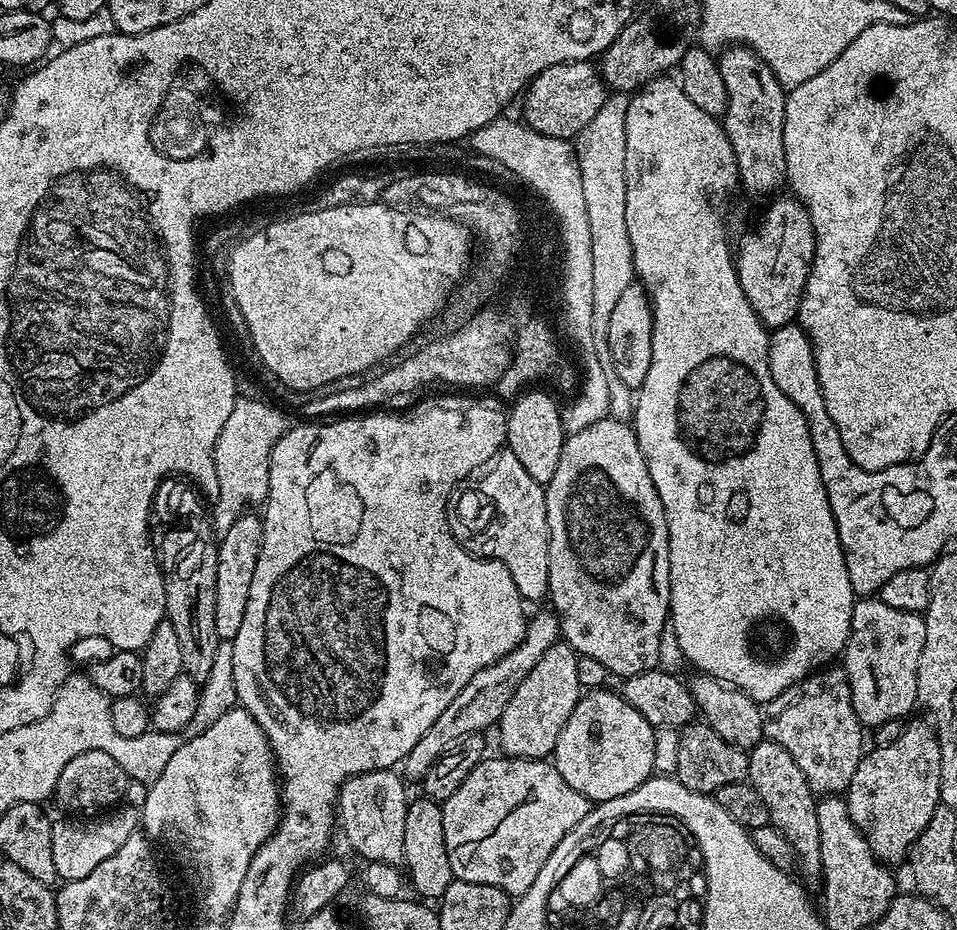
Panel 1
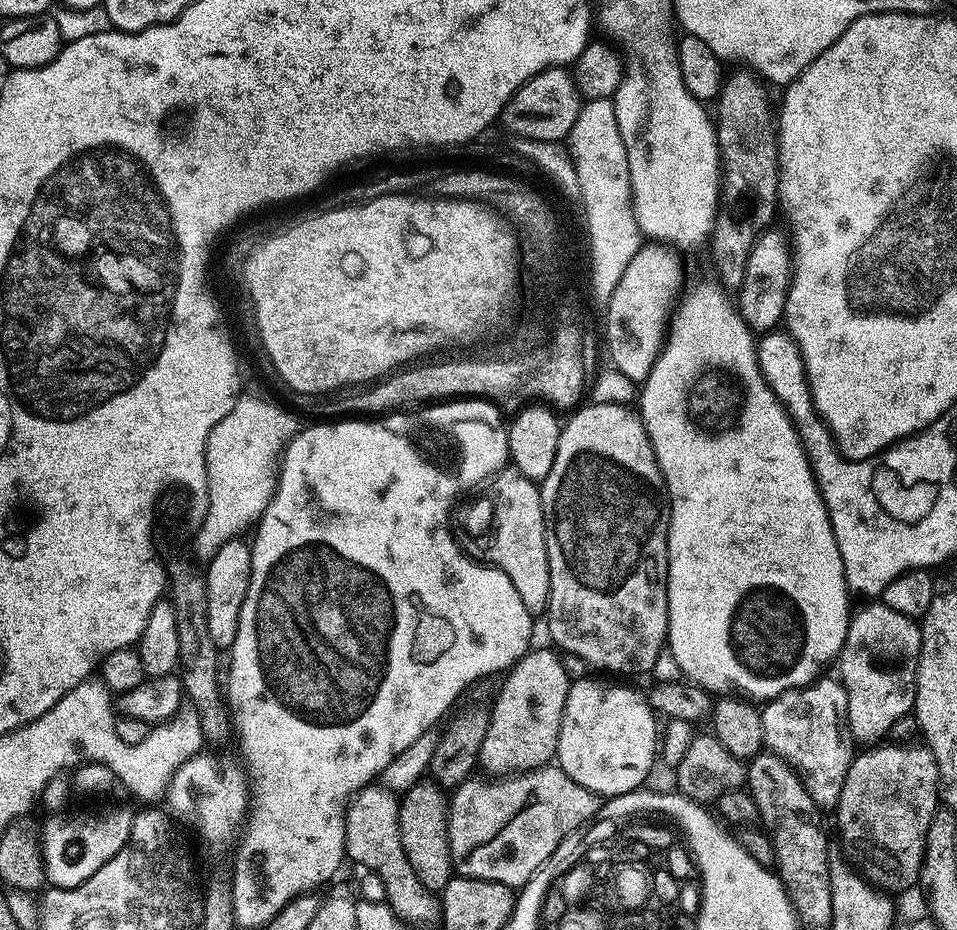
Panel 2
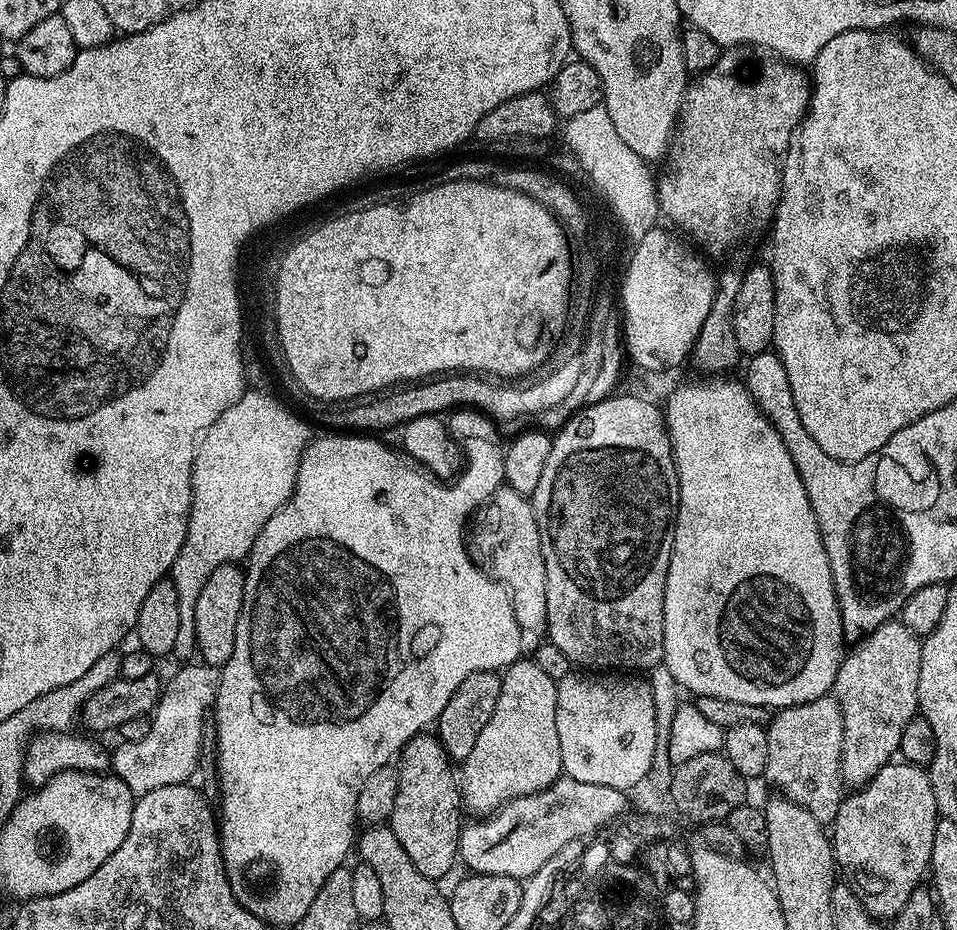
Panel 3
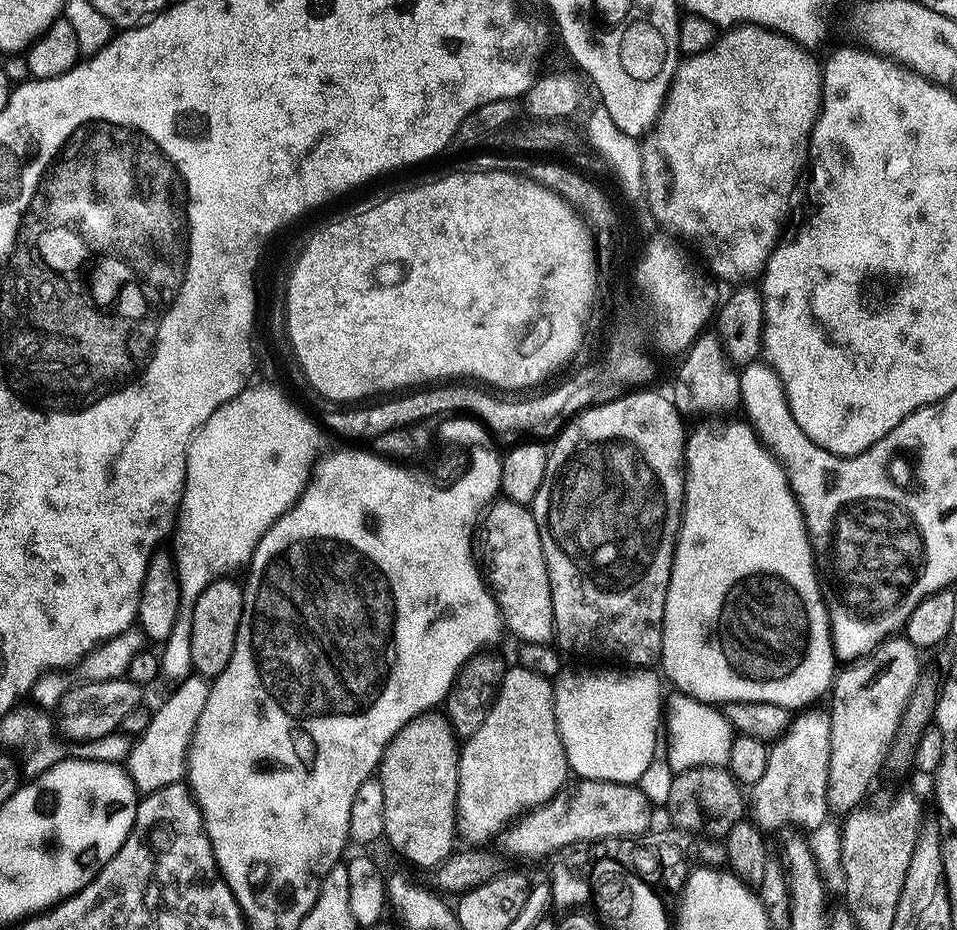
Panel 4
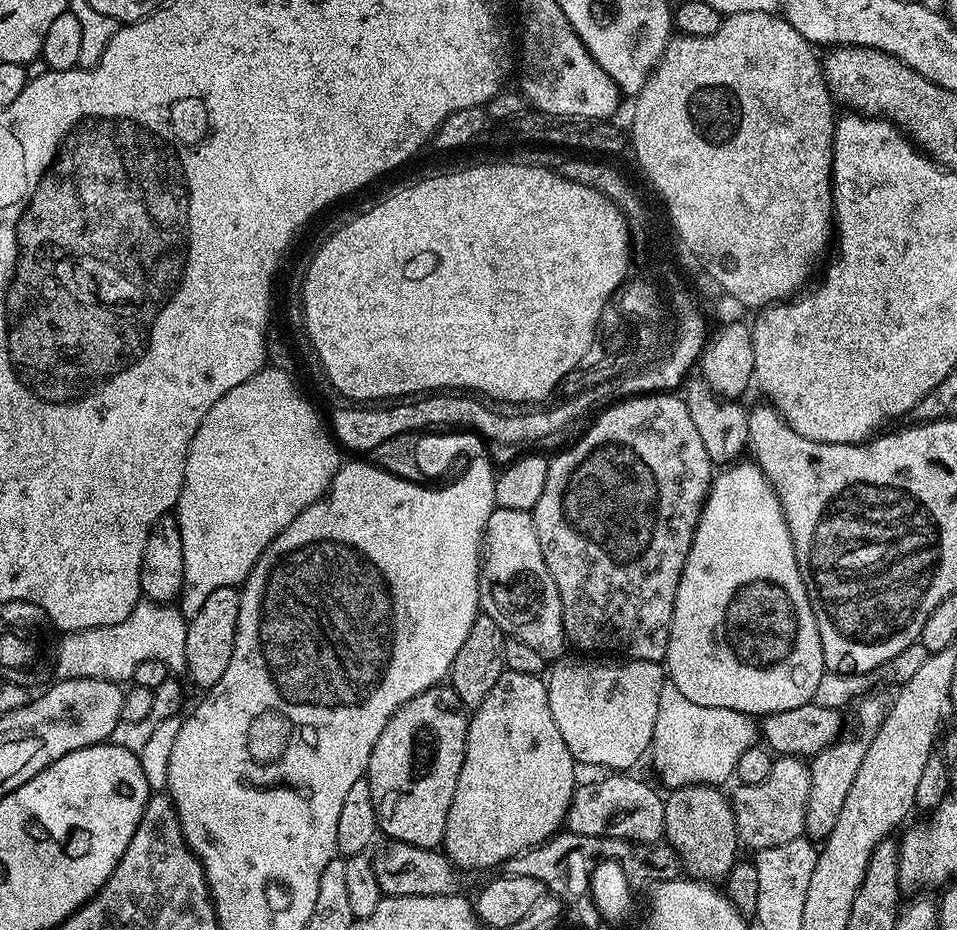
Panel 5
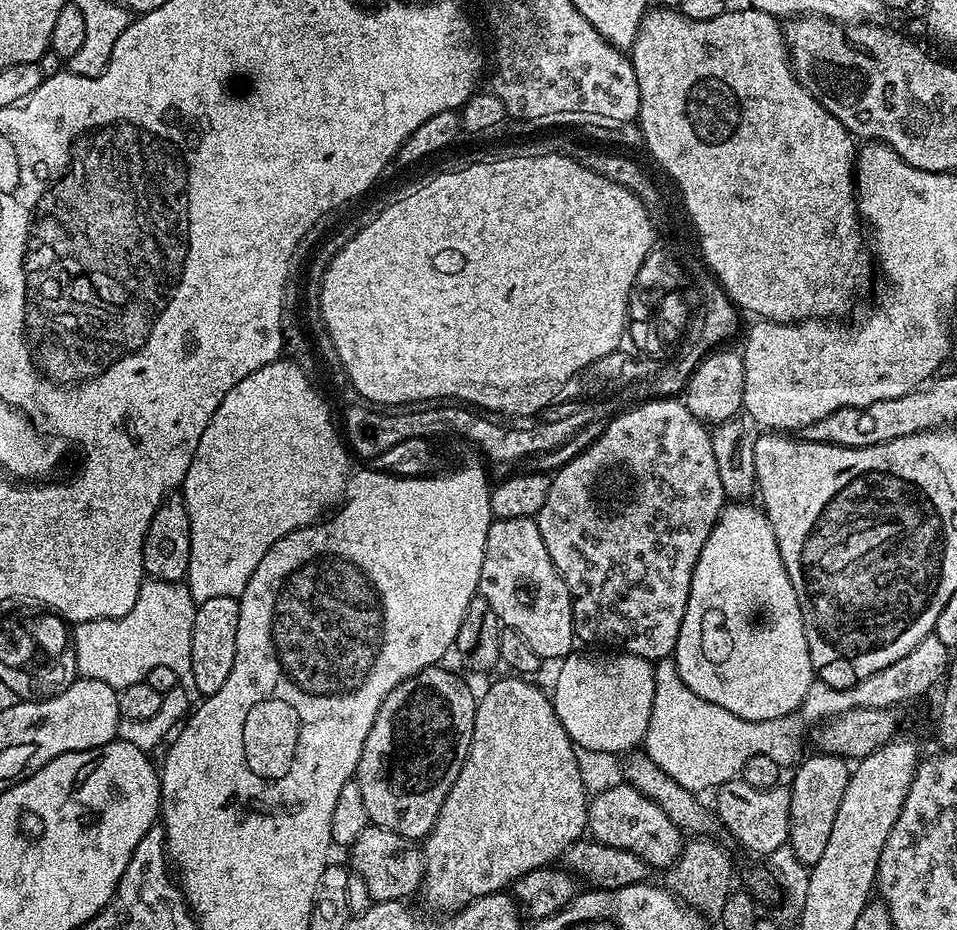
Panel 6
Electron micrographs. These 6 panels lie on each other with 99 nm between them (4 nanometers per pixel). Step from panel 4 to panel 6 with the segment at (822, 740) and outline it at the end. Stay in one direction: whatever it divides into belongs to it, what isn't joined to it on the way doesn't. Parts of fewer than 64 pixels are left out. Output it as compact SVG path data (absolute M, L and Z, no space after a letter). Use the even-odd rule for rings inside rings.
M739 778L727 780L715 789L716 808L722 828L725 828L738 843L752 852L757 852L761 858L767 858L772 852L787 845L790 830L790 796L787 787L755 788Z

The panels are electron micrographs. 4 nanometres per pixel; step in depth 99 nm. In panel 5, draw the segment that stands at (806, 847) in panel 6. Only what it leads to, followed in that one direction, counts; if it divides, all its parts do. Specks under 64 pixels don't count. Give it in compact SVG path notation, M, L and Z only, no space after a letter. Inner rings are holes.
M872 694L857 699L856 725L847 734L841 735L829 748L811 757L808 773L810 774L810 796L806 798L805 833L813 841L823 842L828 839L830 830L838 823L838 814L842 814L842 806L846 802L846 794L850 794L850 786L854 786L854 778L862 767L862 758L866 758L866 750L874 738L874 734L882 726L886 711L885 701L875 700Z

